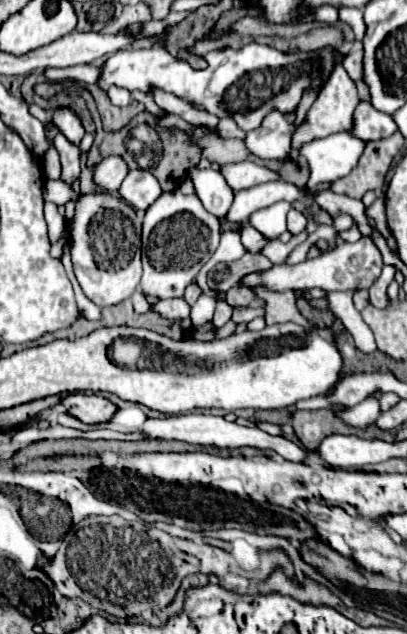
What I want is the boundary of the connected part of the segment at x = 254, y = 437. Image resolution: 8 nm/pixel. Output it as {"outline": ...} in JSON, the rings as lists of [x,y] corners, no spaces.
{"outline":[[[176,414],[176,416],[162,416],[162,418],[146,418],[142,426],[142,434],[146,438],[164,438],[164,440],[182,440],[190,444],[202,446],[218,446],[218,448],[240,448],[240,446],[254,446],[254,448],[270,448],[276,450],[282,458],[292,462],[304,462],[308,450],[304,446],[294,444],[286,436],[272,436],[258,426],[240,426],[236,422],[228,422],[222,416],[212,414]]]}

